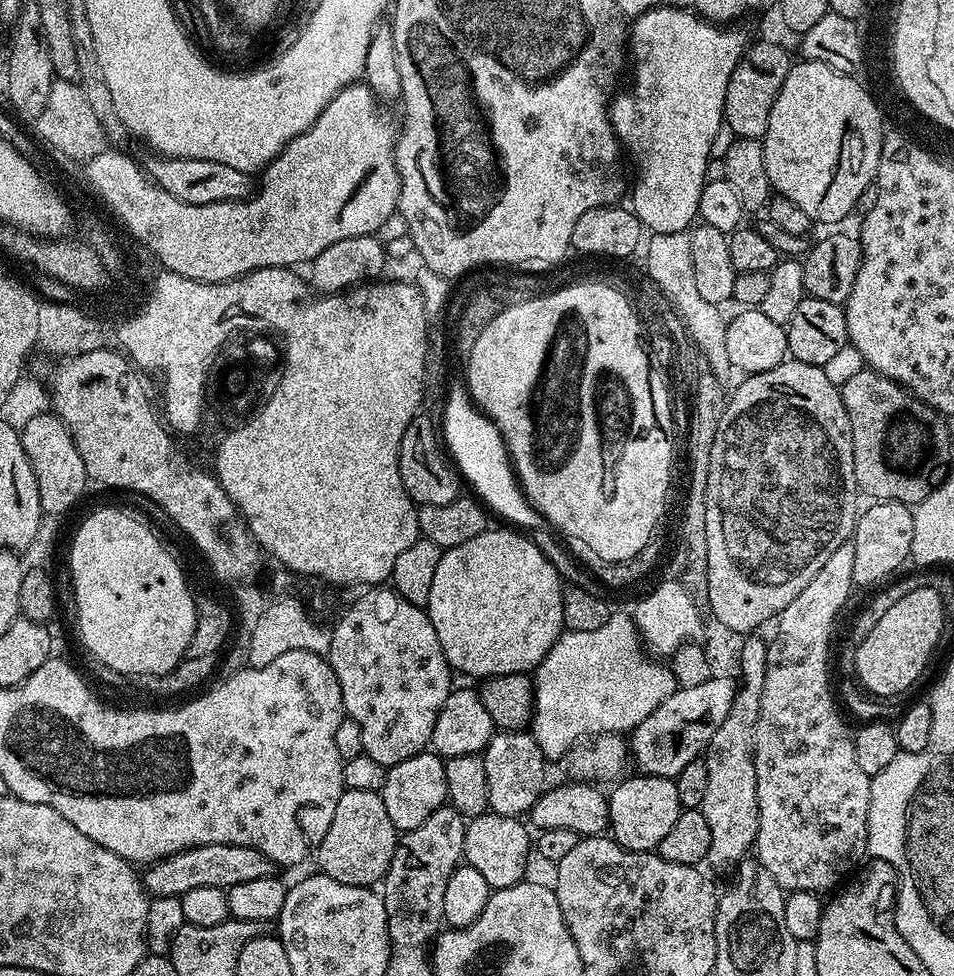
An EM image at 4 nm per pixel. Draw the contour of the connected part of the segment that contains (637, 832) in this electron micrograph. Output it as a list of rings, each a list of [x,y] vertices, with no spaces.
[[[625,775],[608,797],[608,826],[612,839],[631,852],[650,852],[659,849],[662,838],[678,822],[682,810],[678,786],[670,776]]]

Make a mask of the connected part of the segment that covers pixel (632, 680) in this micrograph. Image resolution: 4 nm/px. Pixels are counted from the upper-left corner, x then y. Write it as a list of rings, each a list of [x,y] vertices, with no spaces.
[[[612,614],[605,624],[598,626],[598,630],[565,631],[544,661],[534,669],[536,697],[530,731],[546,760],[561,761],[579,742],[597,736],[631,733],[638,722],[654,714],[654,710],[658,710],[658,706],[662,706],[677,687],[671,667],[646,651],[631,615]]]

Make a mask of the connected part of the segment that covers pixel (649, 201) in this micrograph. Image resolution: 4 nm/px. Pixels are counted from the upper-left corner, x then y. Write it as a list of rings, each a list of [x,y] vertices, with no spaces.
[[[651,8],[648,12],[641,12],[630,24],[630,72],[632,68],[632,89],[629,92],[617,91],[611,97],[608,118],[612,122],[612,129],[616,131],[616,138],[620,141],[623,151],[636,159],[636,185],[631,185],[632,201],[630,207],[641,222],[641,225],[652,234],[678,234],[688,232],[693,227],[698,216],[698,198],[702,194],[706,183],[706,166],[710,154],[710,146],[714,146],[714,134],[718,134],[718,126],[724,121],[724,103],[726,102],[727,83],[730,82],[731,72],[738,66],[744,51],[750,44],[750,37],[736,26],[721,26],[711,20],[705,20],[699,12],[687,8]]]

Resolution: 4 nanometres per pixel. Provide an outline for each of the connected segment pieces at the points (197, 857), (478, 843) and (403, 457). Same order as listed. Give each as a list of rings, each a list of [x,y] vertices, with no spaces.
[[[199,844],[147,865],[142,872],[142,883],[153,897],[182,897],[186,894],[186,890],[198,890],[198,886],[214,886],[227,890],[239,886],[241,882],[266,878],[273,875],[273,872],[272,860],[250,846]]]
[[[487,811],[482,816],[471,817],[464,829],[463,859],[494,890],[514,886],[525,879],[524,871],[528,868],[528,852],[530,856],[530,836],[524,829],[523,819],[515,816],[500,816],[497,812]]]
[[[424,414],[417,415],[410,426],[406,426],[406,434],[402,434],[398,470],[402,486],[406,486],[406,494],[410,494],[410,498],[418,506],[446,506],[446,502],[454,502],[462,495],[461,471],[445,447],[437,421],[435,424],[434,421],[427,420]]]

